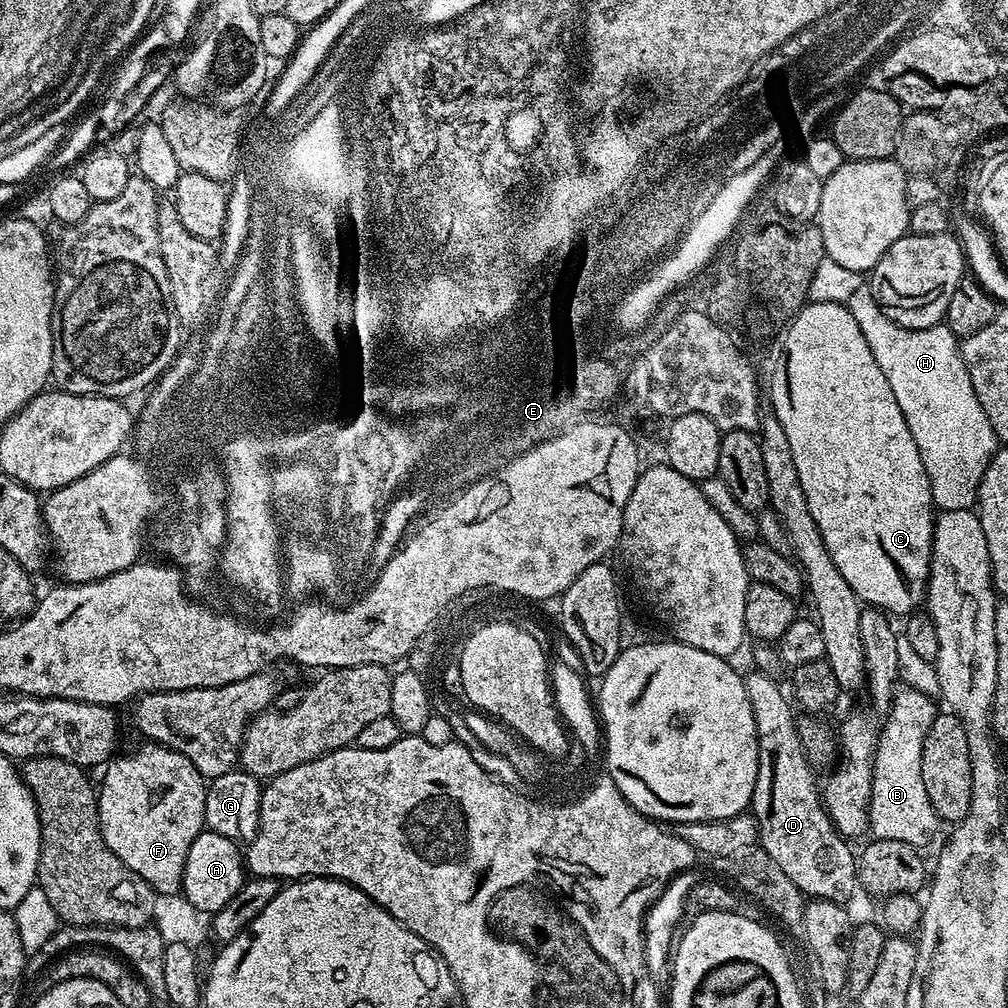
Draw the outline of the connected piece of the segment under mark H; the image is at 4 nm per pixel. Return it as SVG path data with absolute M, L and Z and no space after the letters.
M868 286L854 290L846 303L850 314L854 314L854 322L858 322L858 330L866 338L866 346L870 346L870 354L874 354L874 362L878 362L882 374L886 374L886 382L890 382L890 390L894 390L894 402L898 402L906 426L910 426L910 434L922 454L922 466L926 466L926 478L930 478L933 505L940 512L975 509L980 483L997 450L998 437L994 426L990 426L990 418L986 418L986 410L982 410L982 402L978 402L978 394L974 394L974 382L970 382L970 370L966 370L958 337L944 322L929 328L904 328L885 314Z

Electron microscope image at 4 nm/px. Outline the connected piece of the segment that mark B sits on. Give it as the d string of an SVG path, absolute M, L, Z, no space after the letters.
M899 687L893 693L888 715L885 716L875 762L872 764L871 809L869 829L875 839L902 841L923 848L935 836L940 819L929 800L922 779L922 746L926 734L938 714L938 707L930 696L909 687Z

